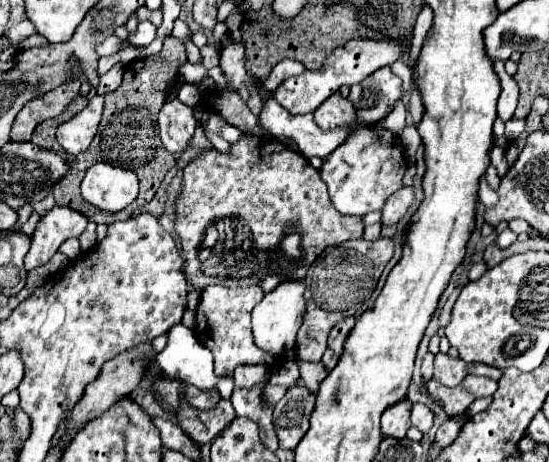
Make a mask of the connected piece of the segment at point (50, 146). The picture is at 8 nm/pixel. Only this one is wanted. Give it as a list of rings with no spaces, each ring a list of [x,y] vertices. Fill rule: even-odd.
[[[173,35],[165,37],[163,49],[159,53],[129,63],[125,67],[125,75],[123,75],[123,81],[121,81],[119,89],[115,89],[115,93],[105,93],[105,109],[103,109],[103,119],[99,123],[99,133],[95,135],[95,139],[89,145],[89,149],[83,151],[81,155],[69,155],[69,153],[65,153],[65,149],[57,143],[55,131],[57,131],[59,123],[69,121],[73,115],[77,115],[85,107],[83,97],[75,97],[71,101],[71,105],[59,117],[47,119],[39,127],[35,127],[31,141],[35,145],[39,145],[41,149],[47,149],[47,151],[53,151],[53,153],[65,157],[65,161],[69,163],[69,171],[53,187],[53,195],[55,195],[57,205],[77,209],[77,211],[81,211],[83,215],[87,215],[95,223],[105,223],[105,213],[107,211],[95,209],[95,205],[83,201],[83,197],[79,193],[79,185],[81,185],[81,179],[83,179],[85,171],[93,163],[97,163],[97,161],[107,161],[107,163],[113,163],[113,165],[127,167],[127,169],[135,171],[137,177],[139,177],[139,185],[141,185],[139,187],[141,197],[149,195],[149,199],[153,199],[153,193],[157,191],[157,187],[163,181],[165,173],[177,163],[175,155],[169,153],[161,145],[155,121],[157,121],[157,115],[159,115],[159,111],[161,111],[161,107],[165,103],[167,85],[173,83],[173,81],[177,81],[179,67],[185,65],[185,63],[187,63],[185,45],[177,37],[173,37]]]

